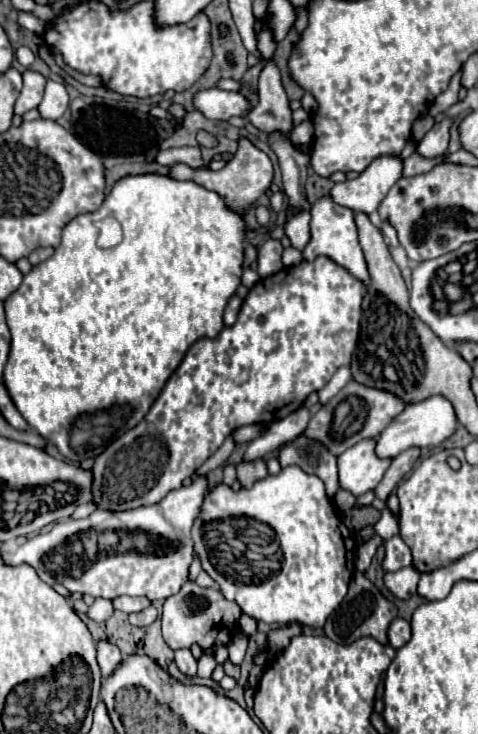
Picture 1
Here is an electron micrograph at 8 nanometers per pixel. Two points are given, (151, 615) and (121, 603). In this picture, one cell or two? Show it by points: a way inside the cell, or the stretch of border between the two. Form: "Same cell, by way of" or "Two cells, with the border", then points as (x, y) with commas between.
Two cells, with the border (128, 615), (132, 613), (141, 612), (141, 610), (144, 610), (145, 608), (148, 608), (150, 605), (152, 605)

